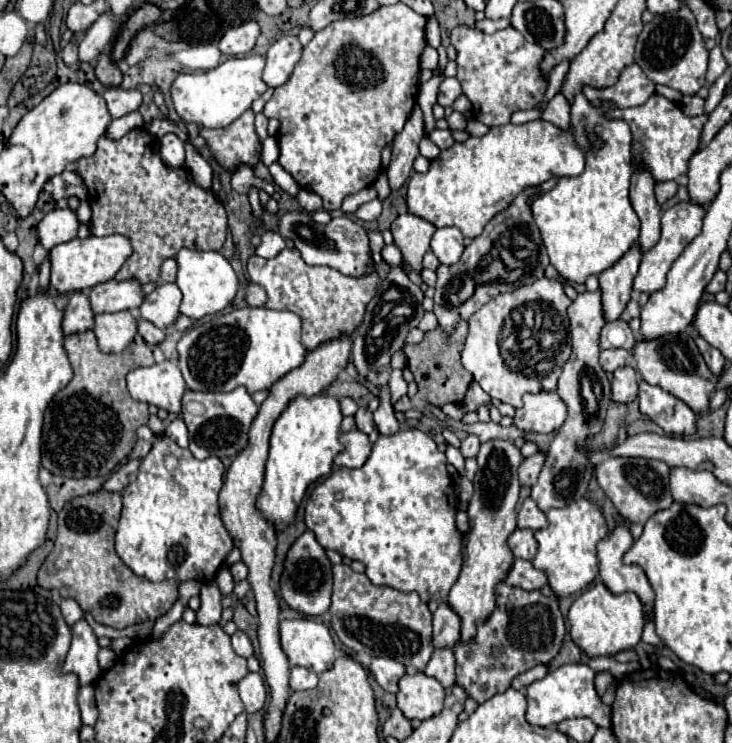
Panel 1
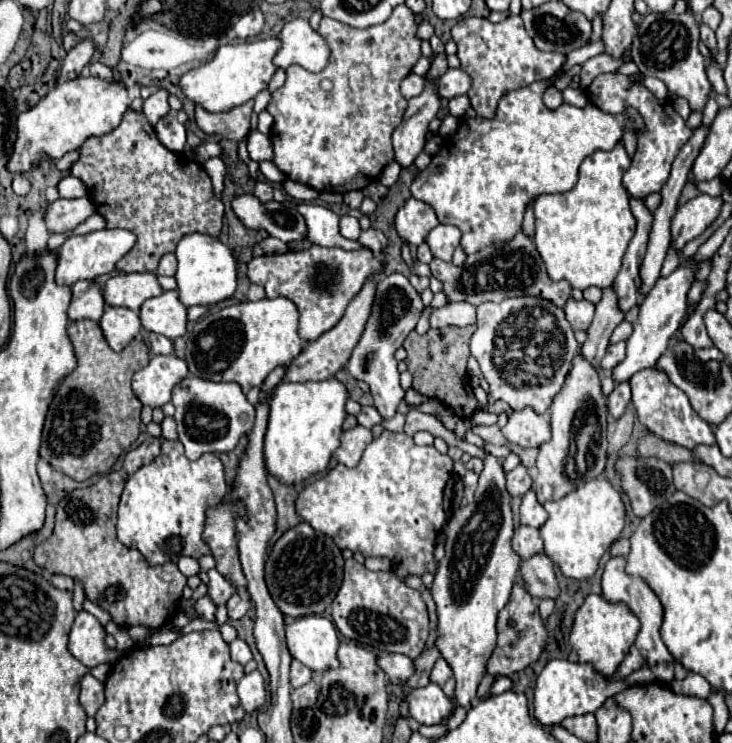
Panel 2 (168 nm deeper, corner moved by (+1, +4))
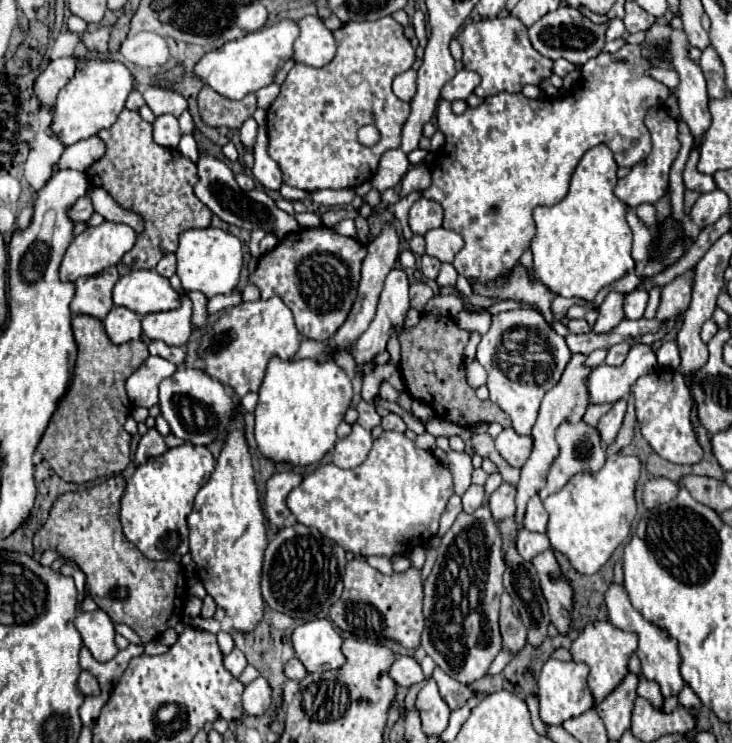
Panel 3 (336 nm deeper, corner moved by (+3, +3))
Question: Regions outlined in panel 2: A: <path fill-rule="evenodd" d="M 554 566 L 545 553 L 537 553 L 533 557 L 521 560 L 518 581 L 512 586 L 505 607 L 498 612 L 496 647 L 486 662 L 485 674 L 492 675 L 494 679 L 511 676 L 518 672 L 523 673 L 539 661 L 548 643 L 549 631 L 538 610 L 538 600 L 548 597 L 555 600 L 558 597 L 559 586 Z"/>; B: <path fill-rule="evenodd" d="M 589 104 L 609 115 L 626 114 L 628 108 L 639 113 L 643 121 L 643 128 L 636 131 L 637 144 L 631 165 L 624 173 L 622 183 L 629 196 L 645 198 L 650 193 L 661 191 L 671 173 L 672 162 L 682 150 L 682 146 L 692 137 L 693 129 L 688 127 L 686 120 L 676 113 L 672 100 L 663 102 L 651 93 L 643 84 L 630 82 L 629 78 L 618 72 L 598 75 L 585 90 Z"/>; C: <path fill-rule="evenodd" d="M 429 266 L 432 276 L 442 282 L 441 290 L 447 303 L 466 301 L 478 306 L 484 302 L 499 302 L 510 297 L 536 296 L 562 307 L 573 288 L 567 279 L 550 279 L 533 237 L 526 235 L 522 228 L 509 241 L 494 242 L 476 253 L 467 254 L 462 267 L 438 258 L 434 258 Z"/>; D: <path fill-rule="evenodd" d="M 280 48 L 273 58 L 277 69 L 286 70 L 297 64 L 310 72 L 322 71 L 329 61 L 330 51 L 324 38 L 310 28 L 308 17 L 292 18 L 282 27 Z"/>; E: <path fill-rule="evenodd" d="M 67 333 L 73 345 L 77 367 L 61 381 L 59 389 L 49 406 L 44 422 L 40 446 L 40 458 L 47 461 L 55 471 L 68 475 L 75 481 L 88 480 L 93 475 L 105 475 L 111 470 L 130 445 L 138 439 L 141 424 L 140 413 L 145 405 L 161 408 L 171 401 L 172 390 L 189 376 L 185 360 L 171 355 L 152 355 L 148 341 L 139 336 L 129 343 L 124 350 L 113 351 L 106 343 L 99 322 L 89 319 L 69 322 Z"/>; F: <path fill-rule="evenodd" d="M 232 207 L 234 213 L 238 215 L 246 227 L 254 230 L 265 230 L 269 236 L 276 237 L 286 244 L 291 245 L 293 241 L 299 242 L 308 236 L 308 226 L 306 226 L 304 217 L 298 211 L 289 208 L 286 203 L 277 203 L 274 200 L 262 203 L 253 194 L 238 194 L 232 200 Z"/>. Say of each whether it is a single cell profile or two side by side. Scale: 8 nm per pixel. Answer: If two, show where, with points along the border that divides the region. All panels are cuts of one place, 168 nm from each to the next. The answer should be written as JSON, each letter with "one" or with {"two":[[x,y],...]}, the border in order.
{"A":{"two":[[519,580],[525,590],[537,601]]},"B":"one","C":"one","D":"one","E":{"two":[[152,355],[148,362],[130,380],[131,391],[144,405]]},"F":"one"}

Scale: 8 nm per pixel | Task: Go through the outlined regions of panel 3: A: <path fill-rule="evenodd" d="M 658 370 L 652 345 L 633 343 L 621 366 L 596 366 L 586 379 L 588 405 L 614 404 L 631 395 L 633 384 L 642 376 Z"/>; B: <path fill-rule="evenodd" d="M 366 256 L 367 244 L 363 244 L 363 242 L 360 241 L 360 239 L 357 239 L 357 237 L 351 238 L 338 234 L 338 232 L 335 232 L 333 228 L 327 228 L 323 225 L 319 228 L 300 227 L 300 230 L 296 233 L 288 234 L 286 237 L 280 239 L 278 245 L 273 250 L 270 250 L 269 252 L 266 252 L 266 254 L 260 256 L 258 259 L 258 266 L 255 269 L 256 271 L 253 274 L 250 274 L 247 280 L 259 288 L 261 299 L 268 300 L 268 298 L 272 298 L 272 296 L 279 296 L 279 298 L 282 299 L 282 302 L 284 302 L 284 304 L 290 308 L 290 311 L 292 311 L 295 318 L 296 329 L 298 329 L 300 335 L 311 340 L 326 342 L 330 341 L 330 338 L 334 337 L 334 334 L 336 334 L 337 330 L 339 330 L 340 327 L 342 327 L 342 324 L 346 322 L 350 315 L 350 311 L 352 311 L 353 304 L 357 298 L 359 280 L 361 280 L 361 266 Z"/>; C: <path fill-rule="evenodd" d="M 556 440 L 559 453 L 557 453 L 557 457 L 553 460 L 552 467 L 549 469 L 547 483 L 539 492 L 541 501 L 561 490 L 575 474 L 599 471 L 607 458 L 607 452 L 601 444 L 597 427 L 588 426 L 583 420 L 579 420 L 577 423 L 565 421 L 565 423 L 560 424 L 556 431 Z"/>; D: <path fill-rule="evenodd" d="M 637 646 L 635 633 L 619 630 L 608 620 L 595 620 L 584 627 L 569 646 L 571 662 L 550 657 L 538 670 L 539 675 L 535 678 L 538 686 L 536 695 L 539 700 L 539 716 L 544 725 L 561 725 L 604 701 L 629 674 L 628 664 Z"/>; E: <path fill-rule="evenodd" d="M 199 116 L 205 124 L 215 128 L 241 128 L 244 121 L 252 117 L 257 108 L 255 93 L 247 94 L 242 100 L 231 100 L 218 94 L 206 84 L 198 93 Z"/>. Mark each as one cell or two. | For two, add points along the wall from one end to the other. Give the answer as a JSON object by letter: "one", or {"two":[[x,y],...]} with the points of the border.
{"A":"one","B":"one","C":"one","D":{"two":[[572,661],[583,662],[588,668],[586,683],[593,697],[594,706]]},"E":"one"}

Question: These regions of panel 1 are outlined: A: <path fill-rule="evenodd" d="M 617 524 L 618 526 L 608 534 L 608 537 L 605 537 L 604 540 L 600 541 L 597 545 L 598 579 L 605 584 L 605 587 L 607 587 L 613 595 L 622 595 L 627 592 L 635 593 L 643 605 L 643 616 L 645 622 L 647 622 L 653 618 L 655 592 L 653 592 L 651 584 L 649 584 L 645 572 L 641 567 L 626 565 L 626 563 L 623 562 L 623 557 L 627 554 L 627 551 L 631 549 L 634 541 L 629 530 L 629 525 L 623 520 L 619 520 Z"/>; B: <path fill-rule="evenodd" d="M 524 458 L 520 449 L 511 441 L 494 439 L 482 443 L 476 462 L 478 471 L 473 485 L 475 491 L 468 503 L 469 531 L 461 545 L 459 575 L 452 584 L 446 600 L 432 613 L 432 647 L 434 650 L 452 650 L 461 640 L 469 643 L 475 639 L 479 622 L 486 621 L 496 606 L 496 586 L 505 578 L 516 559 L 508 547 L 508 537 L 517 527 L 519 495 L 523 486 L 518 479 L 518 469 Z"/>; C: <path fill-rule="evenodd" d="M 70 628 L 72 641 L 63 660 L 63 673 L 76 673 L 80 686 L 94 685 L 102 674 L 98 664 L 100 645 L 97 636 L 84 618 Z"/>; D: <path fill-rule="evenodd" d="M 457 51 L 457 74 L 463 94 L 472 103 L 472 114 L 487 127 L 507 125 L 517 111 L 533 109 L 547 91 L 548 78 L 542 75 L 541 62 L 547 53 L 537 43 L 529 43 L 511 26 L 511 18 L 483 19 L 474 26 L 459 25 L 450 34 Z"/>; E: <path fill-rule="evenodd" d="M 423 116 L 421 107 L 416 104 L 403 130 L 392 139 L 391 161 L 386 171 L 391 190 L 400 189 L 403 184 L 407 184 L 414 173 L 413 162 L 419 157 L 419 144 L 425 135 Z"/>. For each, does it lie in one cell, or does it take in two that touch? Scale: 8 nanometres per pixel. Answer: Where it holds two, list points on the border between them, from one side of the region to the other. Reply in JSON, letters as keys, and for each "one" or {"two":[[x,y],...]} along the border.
{"A":"one","B":{"two":[[446,600],[446,604],[459,619],[460,639]]},"C":"one","D":{"two":[[473,26],[487,33],[510,26]]},"E":"one"}

